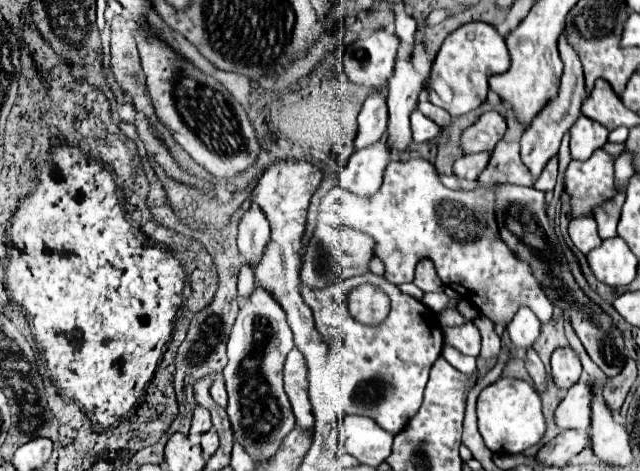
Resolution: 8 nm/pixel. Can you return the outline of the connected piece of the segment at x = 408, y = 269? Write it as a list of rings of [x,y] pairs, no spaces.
[[[501,140],[479,176],[479,184],[483,186],[479,190],[465,194],[447,190],[431,162],[411,158],[391,162],[385,168],[381,188],[373,196],[353,196],[353,192],[335,186],[325,194],[323,204],[333,204],[333,214],[341,226],[365,232],[373,238],[373,252],[383,260],[385,276],[393,284],[413,282],[417,262],[429,258],[441,282],[451,286],[461,298],[471,300],[475,308],[495,324],[509,324],[521,304],[529,306],[545,324],[551,320],[553,304],[545,298],[529,264],[521,262],[499,238],[495,224],[493,186],[507,182],[533,186],[533,178],[519,158],[519,142]]]

